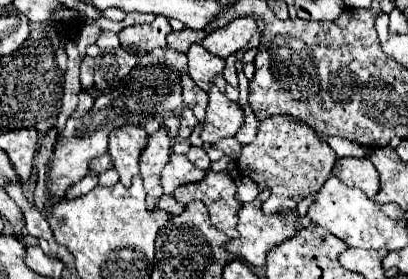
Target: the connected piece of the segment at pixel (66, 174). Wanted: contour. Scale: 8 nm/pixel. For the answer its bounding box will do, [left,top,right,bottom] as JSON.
[47,47,187,199]

